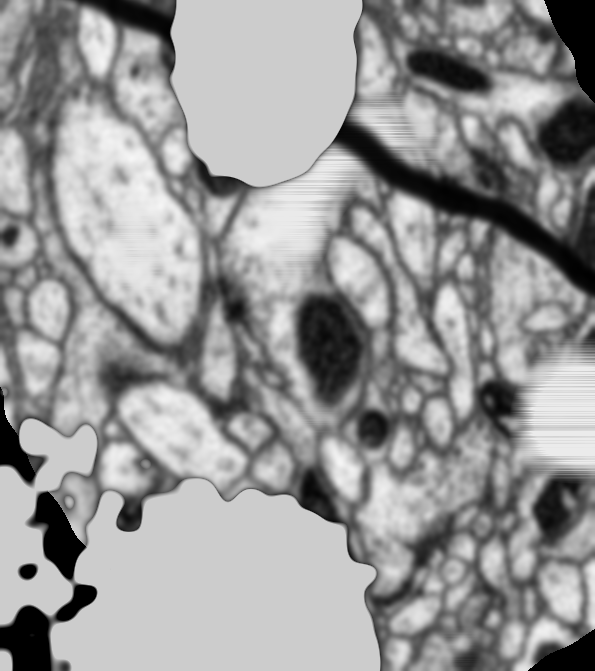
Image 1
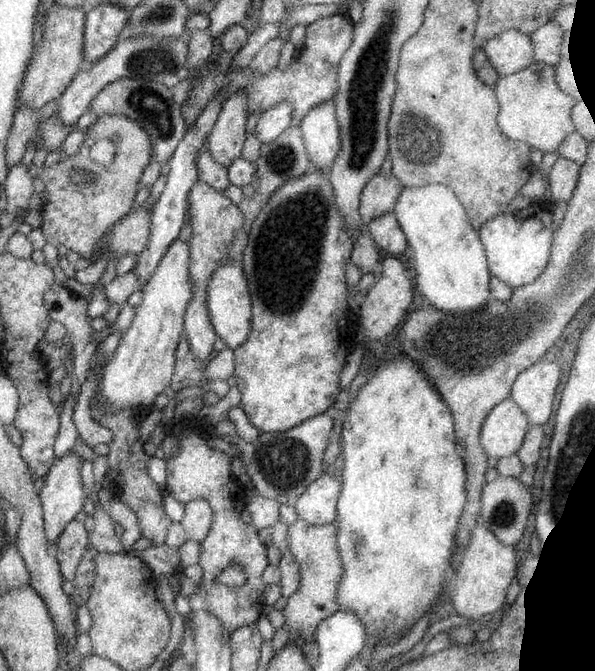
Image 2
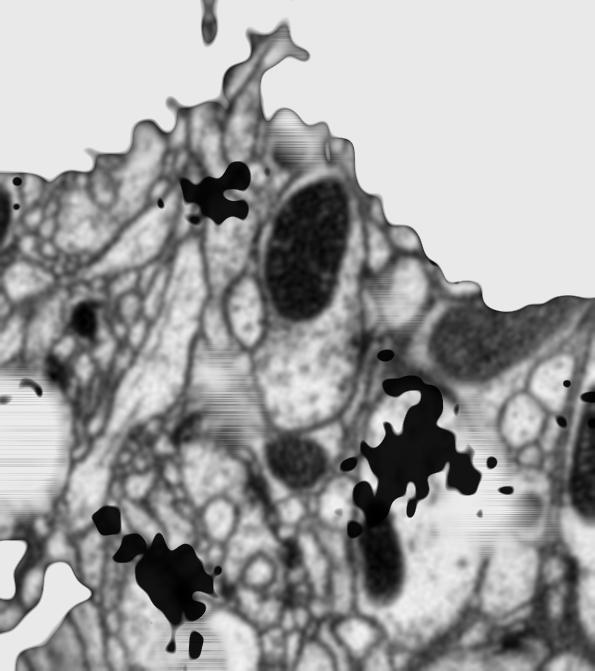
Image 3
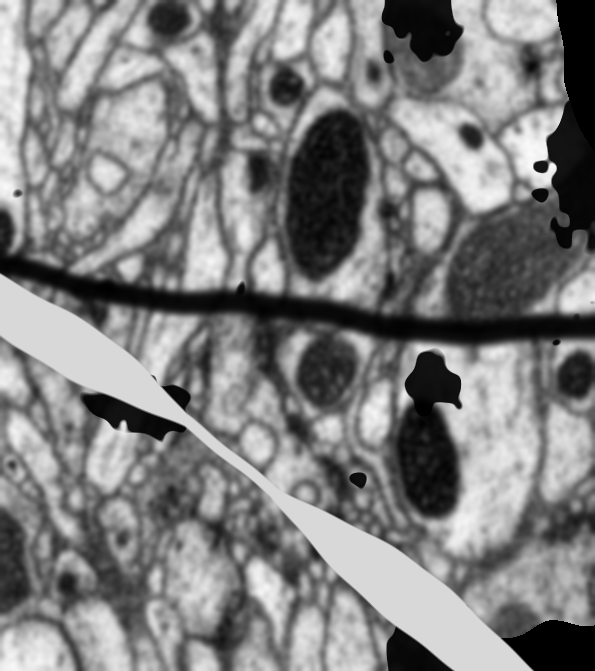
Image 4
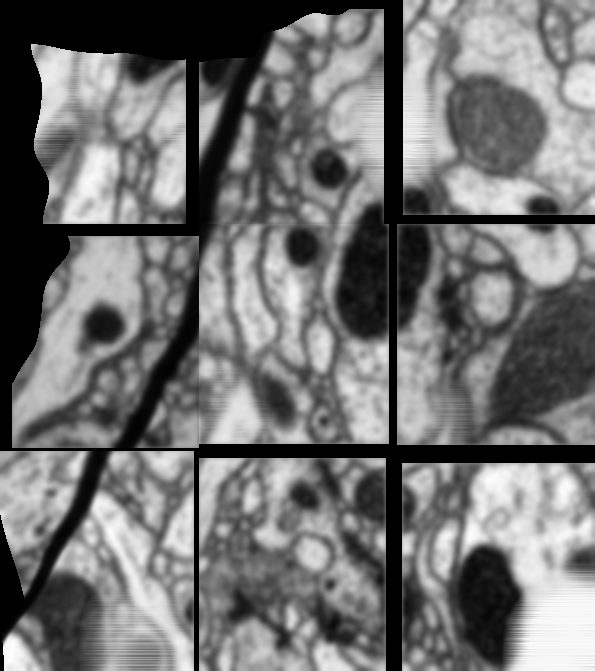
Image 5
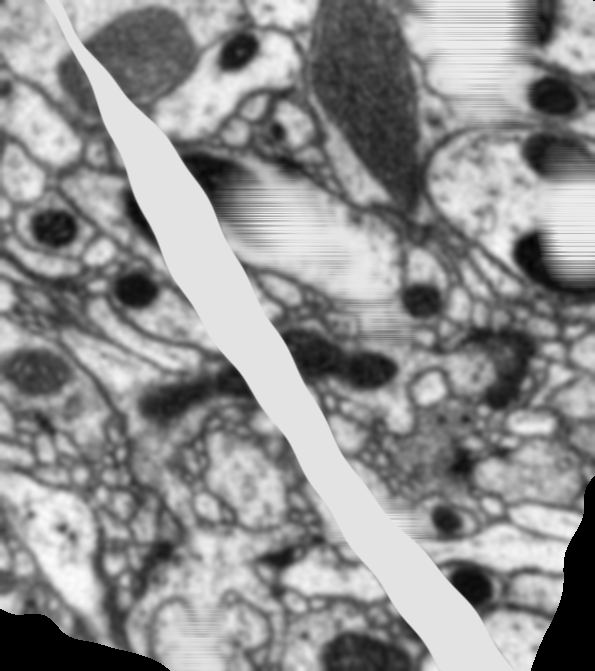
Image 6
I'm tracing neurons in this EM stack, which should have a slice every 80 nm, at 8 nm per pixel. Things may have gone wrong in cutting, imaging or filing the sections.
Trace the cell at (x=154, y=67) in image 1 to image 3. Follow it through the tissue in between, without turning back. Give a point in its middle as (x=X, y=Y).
(x=340, y=604)

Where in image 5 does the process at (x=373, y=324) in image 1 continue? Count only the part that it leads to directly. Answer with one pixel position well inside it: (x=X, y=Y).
(x=320, y=345)

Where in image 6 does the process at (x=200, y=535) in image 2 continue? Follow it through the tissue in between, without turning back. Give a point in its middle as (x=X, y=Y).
(x=429, y=389)

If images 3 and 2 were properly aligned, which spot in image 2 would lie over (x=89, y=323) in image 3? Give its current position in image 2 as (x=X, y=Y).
(x=76, y=315)

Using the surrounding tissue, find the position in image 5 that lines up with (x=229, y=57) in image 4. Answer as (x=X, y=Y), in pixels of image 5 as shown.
(x=268, y=141)

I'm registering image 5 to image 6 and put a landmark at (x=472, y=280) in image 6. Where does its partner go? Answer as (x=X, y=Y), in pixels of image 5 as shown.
(x=431, y=536)

